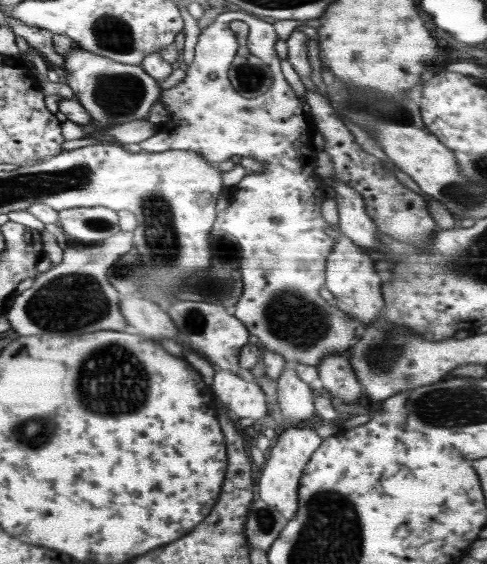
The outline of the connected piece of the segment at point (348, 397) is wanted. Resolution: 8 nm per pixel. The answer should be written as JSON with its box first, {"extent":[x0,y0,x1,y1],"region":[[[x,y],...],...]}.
{"extent":[317,354,365,403],"region":[[[330,354],[317,365],[319,386],[328,390],[335,403],[365,401],[363,391],[350,362],[343,354]]]}

